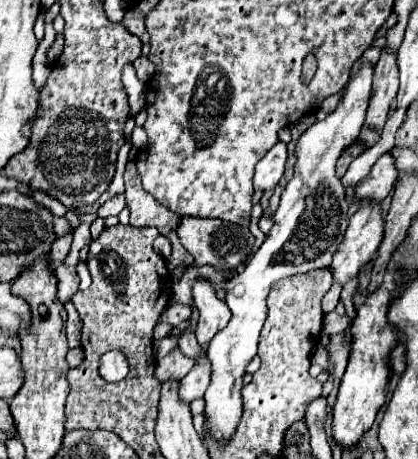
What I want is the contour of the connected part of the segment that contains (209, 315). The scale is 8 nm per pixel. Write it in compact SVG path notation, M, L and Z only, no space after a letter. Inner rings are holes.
M204 276L196 278L196 282L192 286L192 298L194 298L194 306L200 312L196 338L206 348L206 344L212 340L212 336L228 324L230 310L228 310L226 302L216 296L214 284Z

